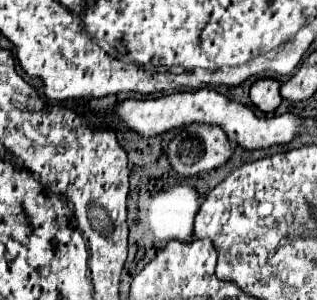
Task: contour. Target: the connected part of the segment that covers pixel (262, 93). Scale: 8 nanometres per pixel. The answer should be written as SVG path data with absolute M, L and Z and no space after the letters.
M259 79L257 83L253 83L253 87L249 91L249 99L263 113L275 111L277 105L281 103L279 83L275 79Z

